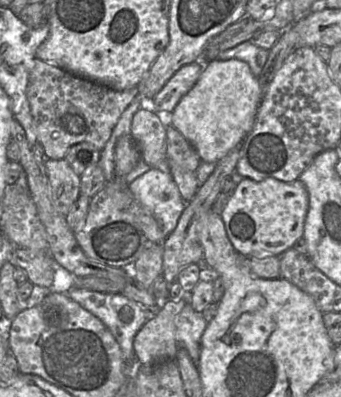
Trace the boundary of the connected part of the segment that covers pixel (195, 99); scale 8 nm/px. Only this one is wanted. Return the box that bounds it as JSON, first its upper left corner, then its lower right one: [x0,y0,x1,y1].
[171,59,263,163]

